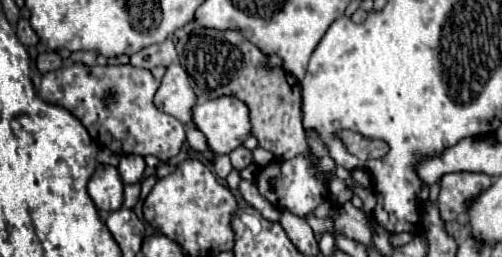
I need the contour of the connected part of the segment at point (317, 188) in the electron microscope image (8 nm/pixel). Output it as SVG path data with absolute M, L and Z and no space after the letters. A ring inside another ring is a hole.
M307 129L307 143L309 143L309 155L297 155L287 161L277 161L261 167L255 175L255 185L259 189L259 195L269 201L273 207L281 211L289 211L301 219L307 219L315 215L315 209L327 201L329 197L329 175L335 171L335 161L329 155L327 145L319 139L319 133L313 129Z

